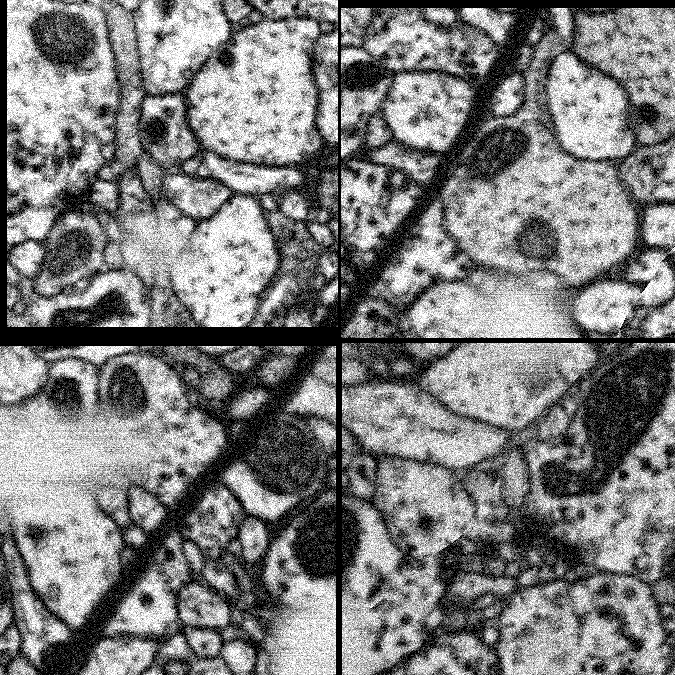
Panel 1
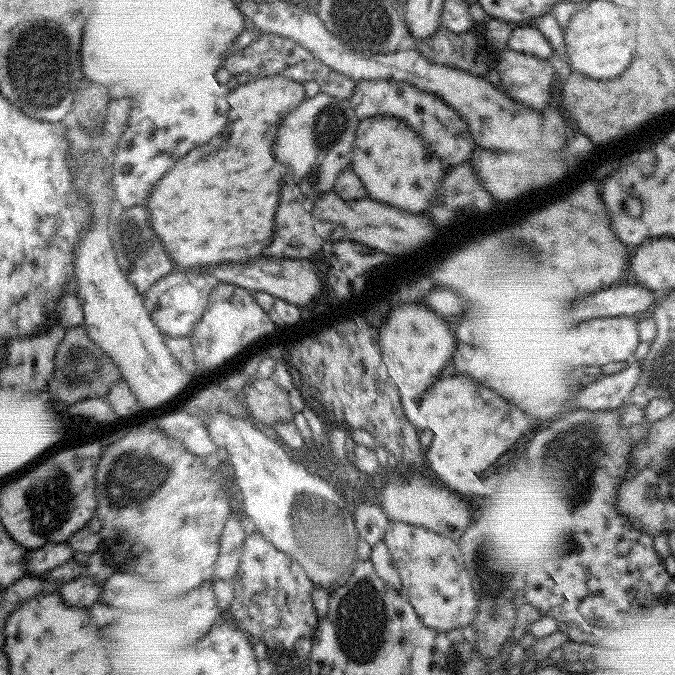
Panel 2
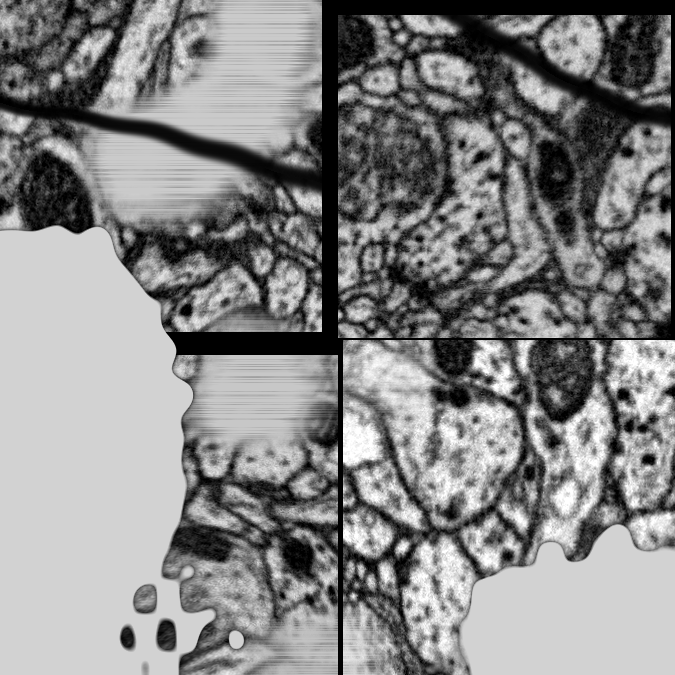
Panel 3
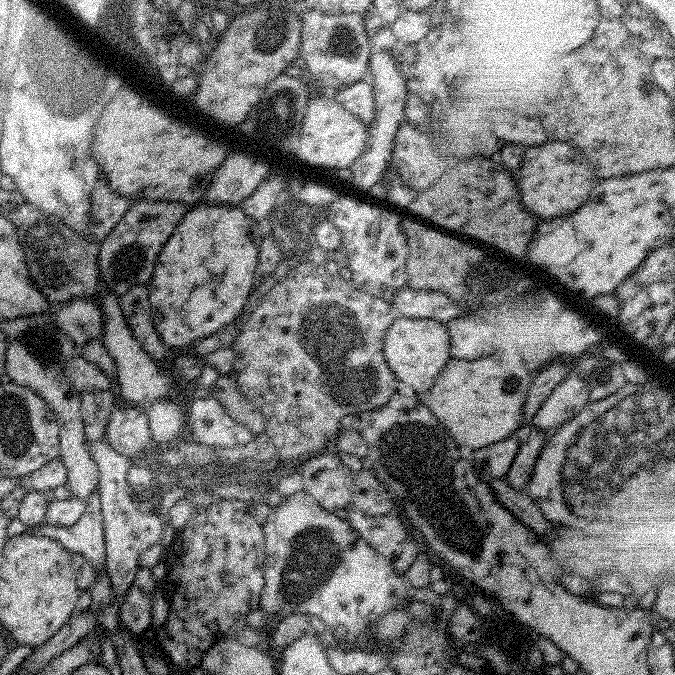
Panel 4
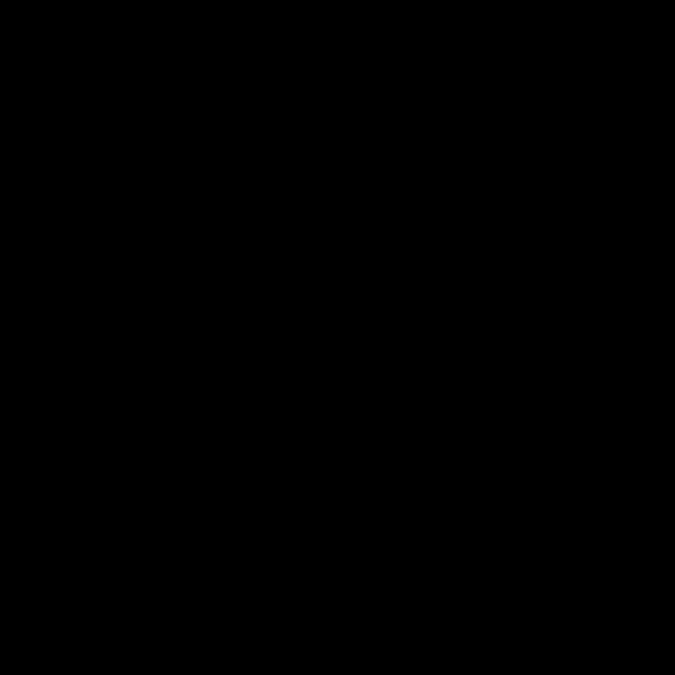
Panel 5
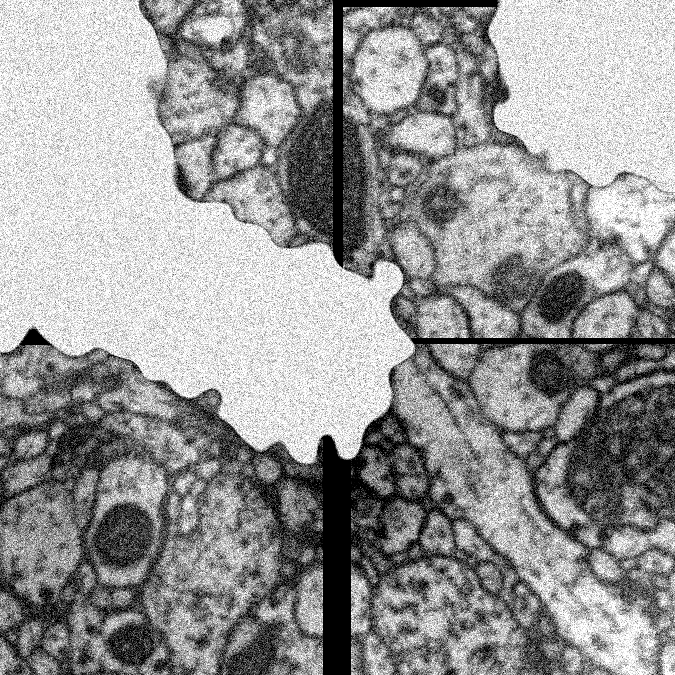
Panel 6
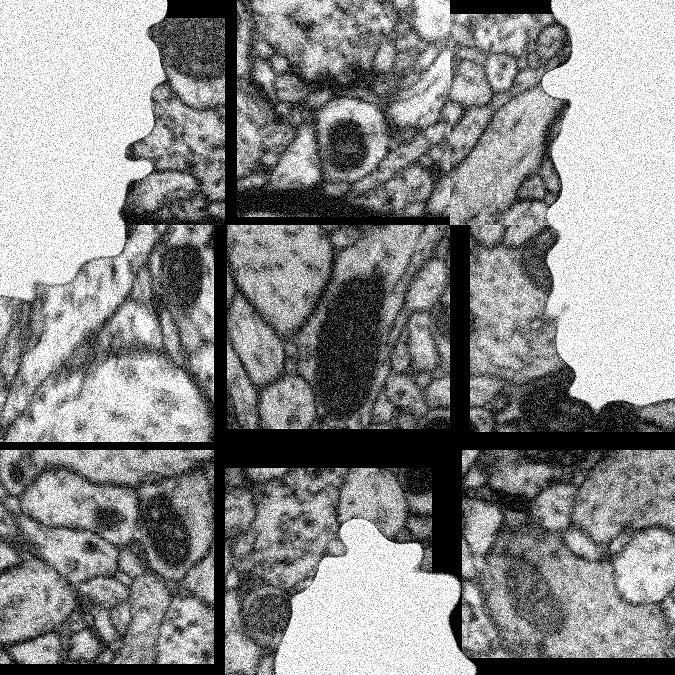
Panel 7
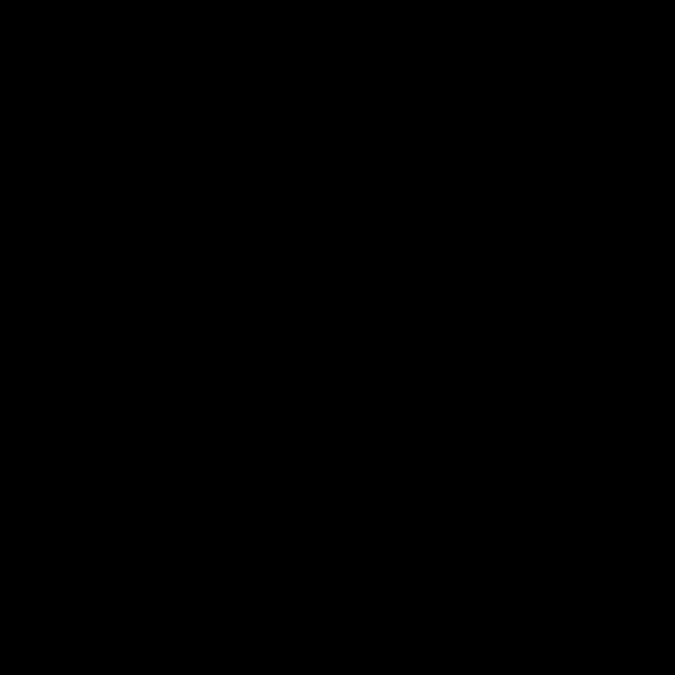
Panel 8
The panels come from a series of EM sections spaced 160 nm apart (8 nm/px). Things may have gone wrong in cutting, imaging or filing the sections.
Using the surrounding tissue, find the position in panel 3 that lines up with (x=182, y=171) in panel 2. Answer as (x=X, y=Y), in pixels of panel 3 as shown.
(x=475, y=401)

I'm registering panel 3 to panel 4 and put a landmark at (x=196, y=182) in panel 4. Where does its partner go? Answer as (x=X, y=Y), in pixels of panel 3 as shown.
(x=445, y=510)

